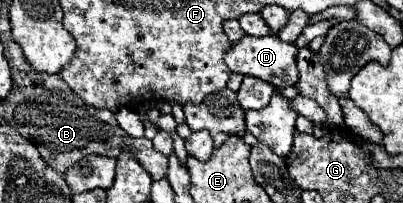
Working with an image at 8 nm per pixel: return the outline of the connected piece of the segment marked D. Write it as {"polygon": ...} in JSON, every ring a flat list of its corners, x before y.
{"polygon":[[246,35,240,43,232,45,232,49,226,53,224,61,230,67,230,71,240,73,240,75,250,75,256,79,262,79,276,89,296,85,298,79,298,69,296,69,296,53,298,47,294,43,284,43,276,35,266,35,266,37,250,37]]}

